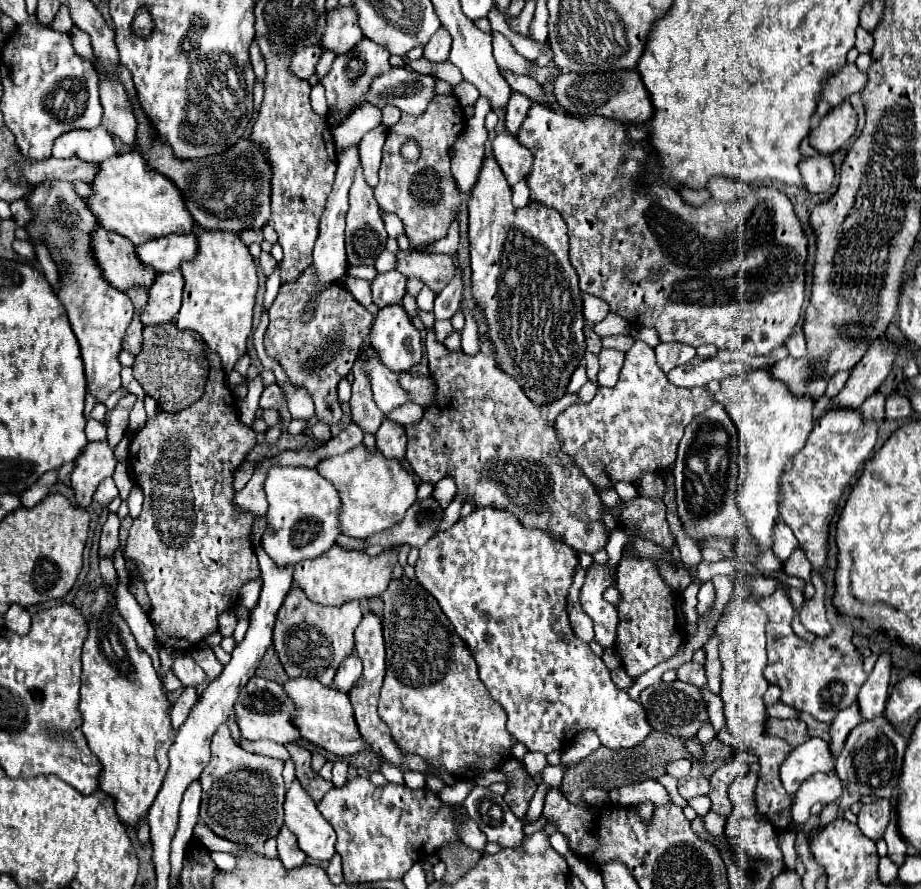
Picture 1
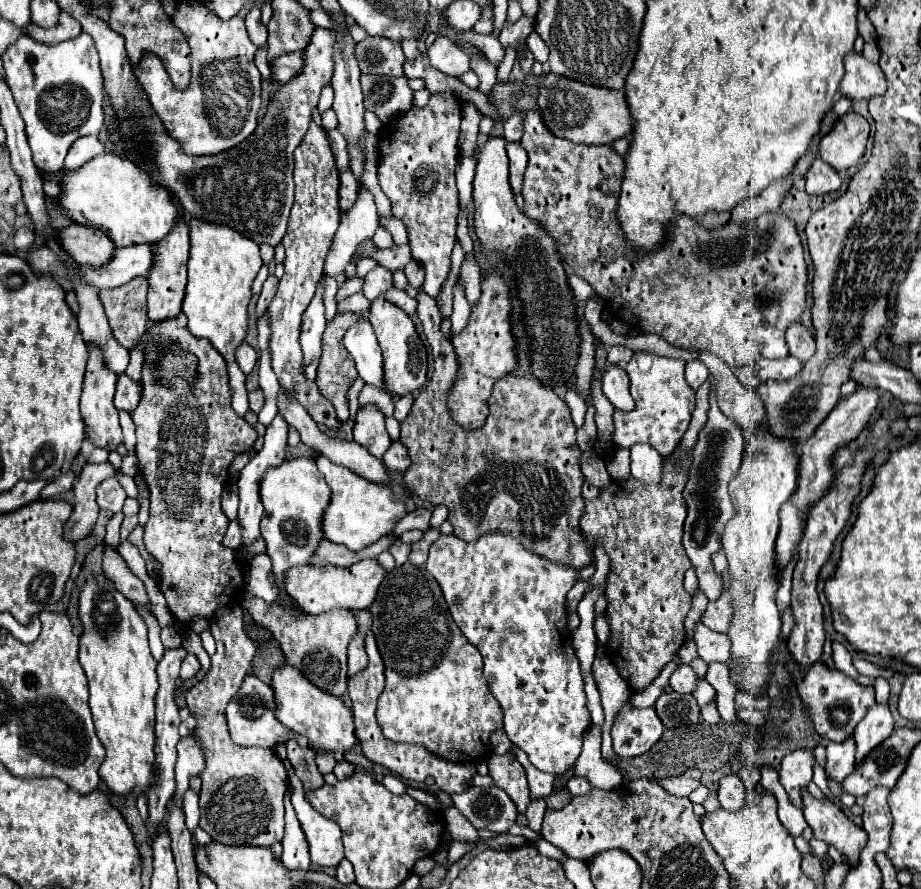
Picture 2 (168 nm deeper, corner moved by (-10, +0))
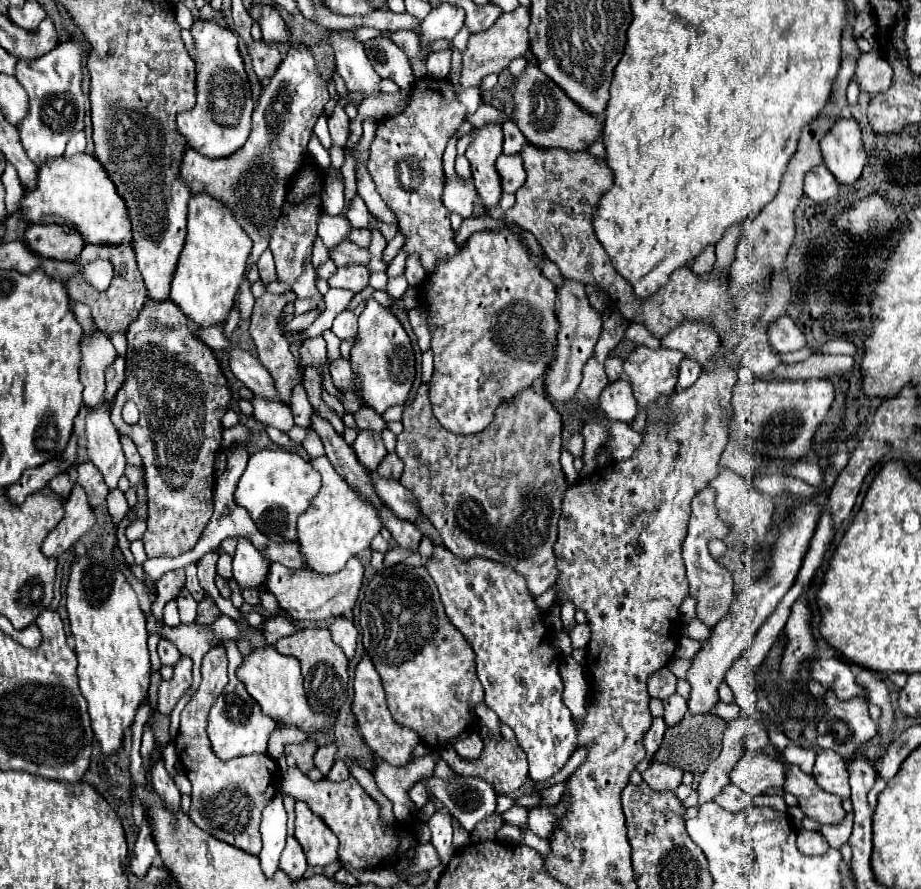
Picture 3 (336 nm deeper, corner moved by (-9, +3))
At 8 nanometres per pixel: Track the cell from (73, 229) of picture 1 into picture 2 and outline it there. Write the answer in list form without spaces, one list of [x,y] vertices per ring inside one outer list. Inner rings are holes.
[[[87,344],[87,350],[89,350],[89,364],[87,364],[85,382],[83,382],[83,396],[81,396],[81,412],[83,412],[83,420],[87,424],[87,438],[97,446],[103,446],[107,450],[115,450],[123,442],[117,408],[113,406],[113,396],[115,396],[119,374],[107,368],[101,346]]]

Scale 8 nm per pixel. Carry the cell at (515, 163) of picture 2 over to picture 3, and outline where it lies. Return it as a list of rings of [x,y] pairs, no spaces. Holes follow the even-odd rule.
[[[500,155],[496,161],[496,169],[504,193],[516,193],[526,181],[526,169],[520,155]]]

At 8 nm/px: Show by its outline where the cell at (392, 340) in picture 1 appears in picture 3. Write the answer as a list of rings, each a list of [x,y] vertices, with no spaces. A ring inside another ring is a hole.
[[[374,299],[366,301],[366,307],[358,319],[358,341],[352,345],[350,365],[356,375],[356,383],[352,391],[340,389],[344,413],[354,415],[360,407],[372,407],[378,415],[382,415],[388,407],[406,403],[416,377],[414,351],[400,321]]]

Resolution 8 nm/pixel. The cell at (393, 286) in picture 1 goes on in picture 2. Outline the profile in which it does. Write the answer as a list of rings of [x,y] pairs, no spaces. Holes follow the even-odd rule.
[[[375,268],[365,276],[365,286],[363,286],[363,294],[369,300],[375,298],[383,298],[385,292],[393,288],[393,272],[389,272],[387,268]]]

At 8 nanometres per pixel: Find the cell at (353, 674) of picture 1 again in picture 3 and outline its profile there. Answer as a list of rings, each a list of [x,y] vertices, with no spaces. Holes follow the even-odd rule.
[[[338,617],[328,629],[330,629],[332,641],[346,653],[348,659],[352,659],[356,651],[356,637],[358,637],[358,631],[352,625],[352,621],[346,617]]]

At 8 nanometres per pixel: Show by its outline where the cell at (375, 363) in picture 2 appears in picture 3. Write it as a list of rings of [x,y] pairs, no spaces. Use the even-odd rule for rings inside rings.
[[[342,311],[342,313],[338,313],[336,315],[336,319],[334,319],[334,325],[332,325],[332,331],[334,331],[334,335],[336,337],[340,337],[342,341],[344,339],[354,339],[356,341],[356,331],[358,329],[358,319],[354,317],[354,313],[352,311]]]

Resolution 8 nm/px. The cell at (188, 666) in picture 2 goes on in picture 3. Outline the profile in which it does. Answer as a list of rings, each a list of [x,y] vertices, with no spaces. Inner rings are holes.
[[[180,657],[180,661],[174,665],[174,677],[170,681],[160,681],[158,685],[158,713],[170,715],[180,697],[190,689],[192,685],[192,665],[188,657]]]

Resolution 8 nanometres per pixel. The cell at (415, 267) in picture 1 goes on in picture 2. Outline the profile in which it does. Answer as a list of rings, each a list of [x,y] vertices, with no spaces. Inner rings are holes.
[[[393,246],[389,250],[375,252],[375,260],[381,266],[385,266],[387,270],[395,272],[395,270],[403,270],[409,262],[413,262],[413,256],[411,256],[411,248],[409,246]]]

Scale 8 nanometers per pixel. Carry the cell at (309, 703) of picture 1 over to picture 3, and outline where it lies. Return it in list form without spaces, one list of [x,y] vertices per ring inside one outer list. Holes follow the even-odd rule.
[[[256,647],[242,659],[242,665],[238,667],[238,679],[244,683],[250,697],[262,705],[262,713],[266,713],[272,719],[282,721],[284,725],[298,725],[300,729],[306,729],[306,733],[322,731],[324,727],[332,725],[330,715],[314,713],[306,701],[304,689],[302,689],[302,673],[300,665],[294,657],[280,655],[274,647]]]

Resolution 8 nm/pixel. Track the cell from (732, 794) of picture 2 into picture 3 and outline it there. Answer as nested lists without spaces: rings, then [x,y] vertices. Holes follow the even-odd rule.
[[[726,785],[714,801],[726,811],[742,811],[742,809],[748,809],[752,805],[752,797],[742,793],[742,789],[738,789],[734,785]]]

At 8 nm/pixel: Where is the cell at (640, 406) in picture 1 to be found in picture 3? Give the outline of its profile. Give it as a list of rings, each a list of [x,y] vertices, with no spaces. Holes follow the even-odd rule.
[[[636,347],[632,351],[632,355],[626,359],[624,363],[624,373],[630,377],[630,385],[634,389],[634,397],[638,401],[638,415],[636,419],[630,423],[630,427],[638,433],[642,433],[642,427],[646,423],[646,405],[656,401],[658,395],[670,395],[676,387],[676,377],[678,377],[678,367],[680,367],[680,361],[684,359],[684,353],[680,351],[674,351],[674,349],[650,349],[650,347]]]

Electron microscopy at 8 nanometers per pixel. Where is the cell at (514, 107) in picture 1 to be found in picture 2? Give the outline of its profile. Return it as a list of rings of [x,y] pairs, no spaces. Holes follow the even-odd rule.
[[[515,110],[513,116],[505,122],[505,140],[517,142],[523,136],[523,112]]]

